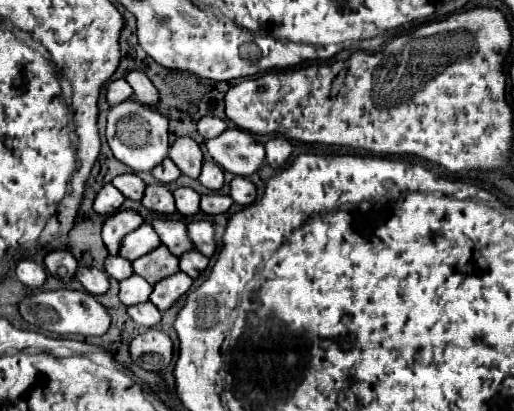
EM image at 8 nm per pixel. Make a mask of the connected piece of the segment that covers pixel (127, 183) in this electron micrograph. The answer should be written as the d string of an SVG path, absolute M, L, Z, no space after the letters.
M134 173L114 177L114 179L112 179L112 185L118 187L118 189L122 191L124 197L134 199L134 201L142 201L142 197L144 197L144 189L146 189L144 181L142 181L138 175L134 175Z

